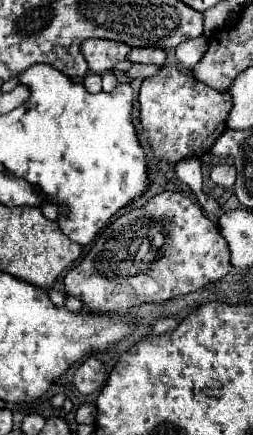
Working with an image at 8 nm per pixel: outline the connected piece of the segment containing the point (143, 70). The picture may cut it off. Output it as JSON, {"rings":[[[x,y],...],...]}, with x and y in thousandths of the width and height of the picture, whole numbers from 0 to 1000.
{"rings":[[[542,145],[502,163],[502,172],[518,182],[534,182],[534,177],[573,182],[573,177],[597,177],[597,172],[621,172],[621,168],[628,168],[628,149],[565,149],[565,145]]]}

